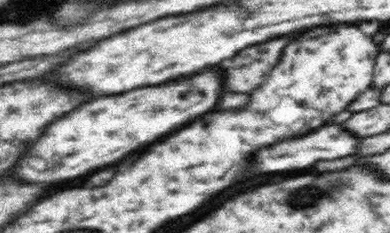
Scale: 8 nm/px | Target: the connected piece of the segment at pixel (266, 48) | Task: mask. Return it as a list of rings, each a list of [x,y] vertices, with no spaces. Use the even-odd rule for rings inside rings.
[[[286,37],[258,43],[254,47],[246,47],[238,55],[234,55],[232,59],[226,59],[226,87],[228,87],[228,91],[250,93],[258,85],[262,85],[266,81],[266,75],[272,71],[274,63],[278,61],[278,51],[282,51],[282,47],[286,47]]]

